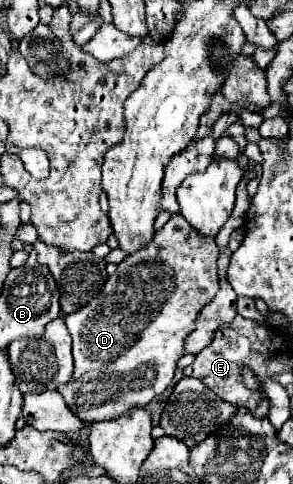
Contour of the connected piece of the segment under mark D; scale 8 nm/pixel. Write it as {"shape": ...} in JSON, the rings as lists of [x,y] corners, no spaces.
{"shape":[[[173,214],[145,248],[127,256],[117,266],[117,272],[107,278],[107,284],[95,300],[65,316],[65,324],[73,338],[75,370],[73,380],[61,384],[57,392],[65,398],[75,416],[83,422],[113,420],[131,408],[143,408],[169,386],[177,360],[183,356],[183,340],[195,328],[193,320],[219,292],[217,258],[219,250],[215,238],[201,238],[181,214]]]}

